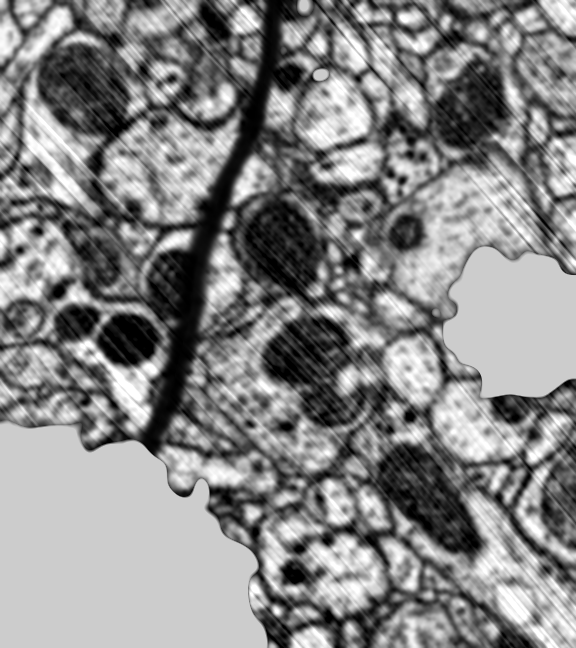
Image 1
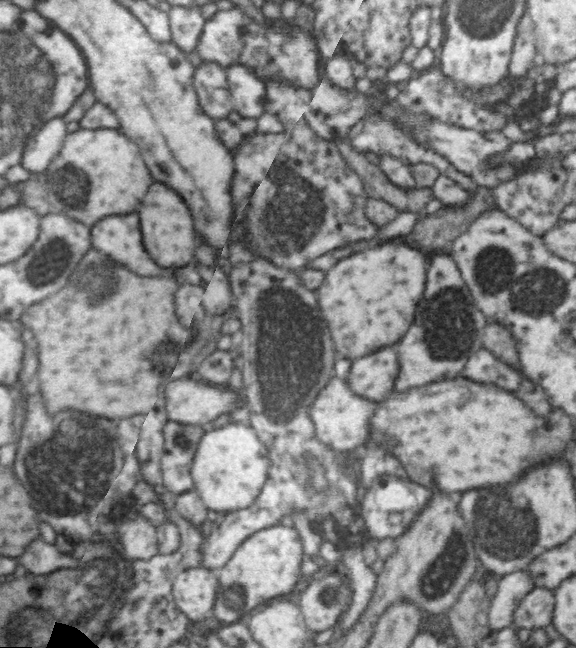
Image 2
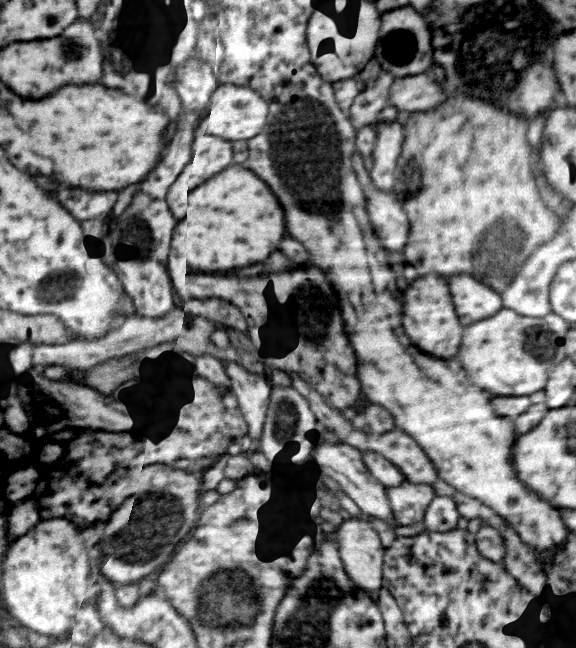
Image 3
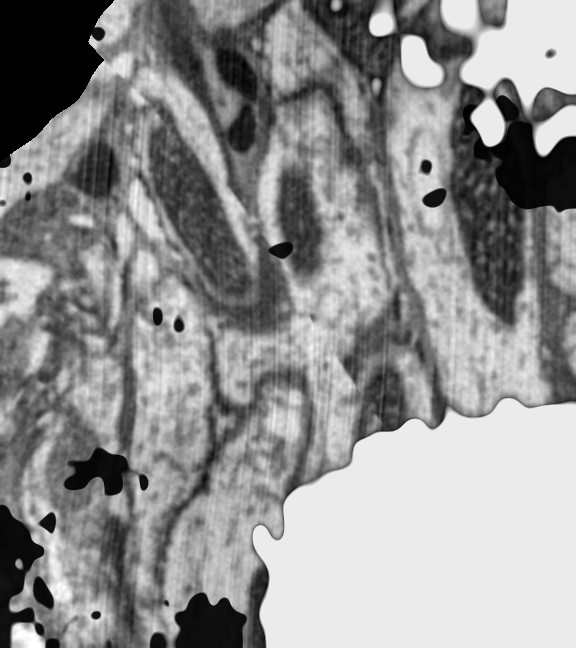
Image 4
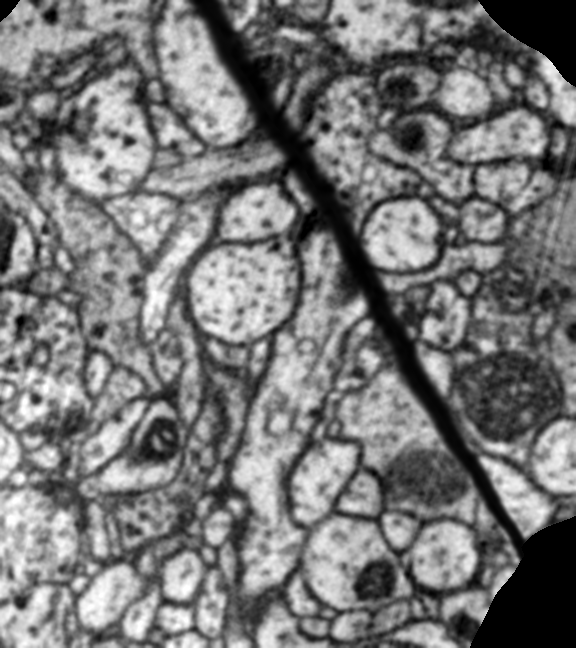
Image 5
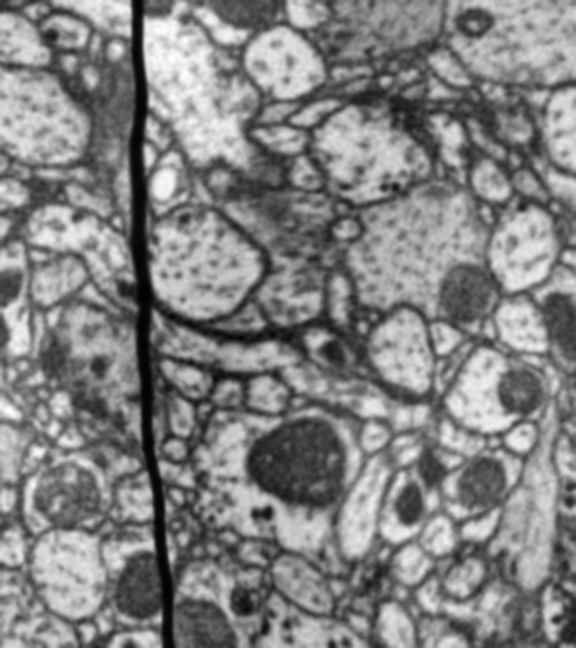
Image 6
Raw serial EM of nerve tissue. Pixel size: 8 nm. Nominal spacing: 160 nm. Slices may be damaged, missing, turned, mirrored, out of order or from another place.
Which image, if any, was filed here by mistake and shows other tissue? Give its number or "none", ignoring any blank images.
4

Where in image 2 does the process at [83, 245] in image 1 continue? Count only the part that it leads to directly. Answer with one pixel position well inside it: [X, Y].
[498, 340]

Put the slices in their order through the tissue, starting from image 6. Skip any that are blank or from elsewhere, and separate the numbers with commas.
6, 5, 3, 2, 1

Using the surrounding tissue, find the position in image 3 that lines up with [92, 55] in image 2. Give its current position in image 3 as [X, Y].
[526, 468]

